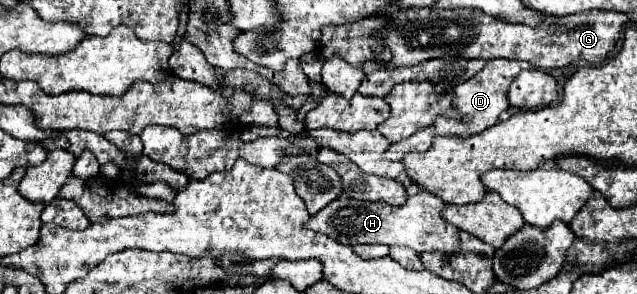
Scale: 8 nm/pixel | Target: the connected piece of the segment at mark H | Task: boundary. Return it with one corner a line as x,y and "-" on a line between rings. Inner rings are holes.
419,190
415,196
409,196
407,202
399,208
383,202
363,202
353,198
337,198
325,206
319,214
307,220
307,228
327,234
329,238
341,244
385,244
385,246
407,246
419,254
427,250
457,252
459,250
459,230
441,218
445,202
437,196

